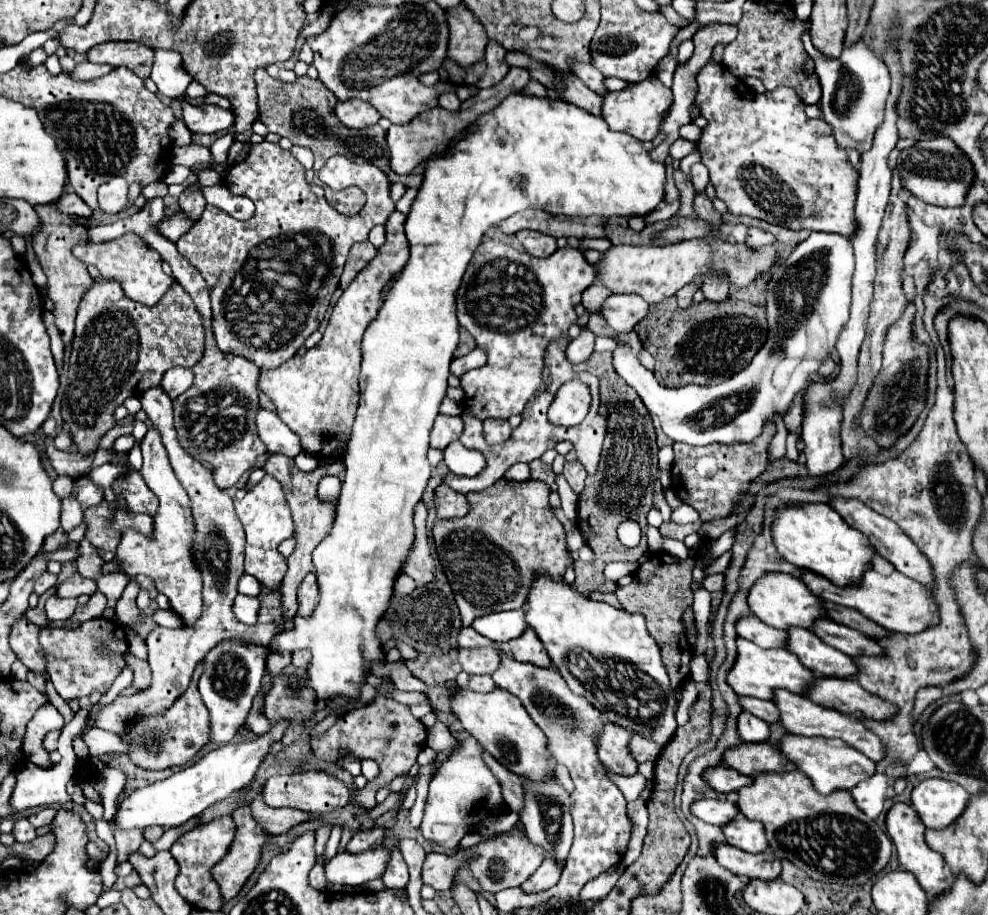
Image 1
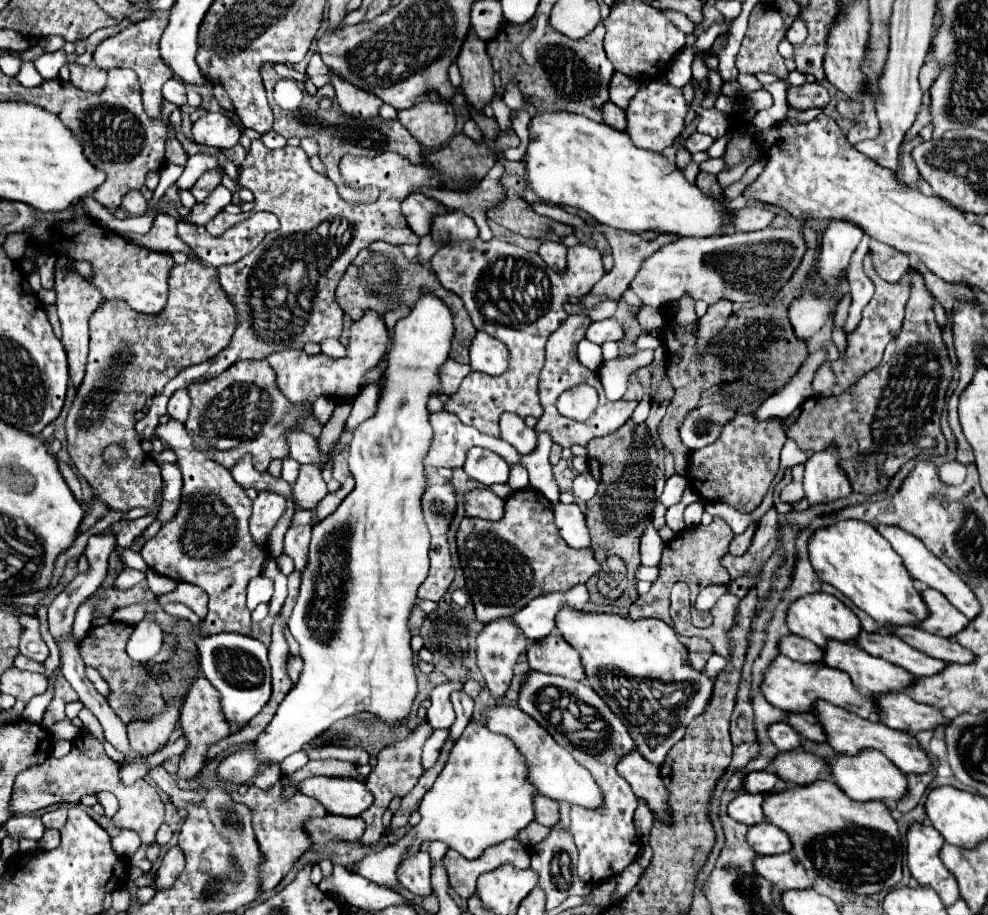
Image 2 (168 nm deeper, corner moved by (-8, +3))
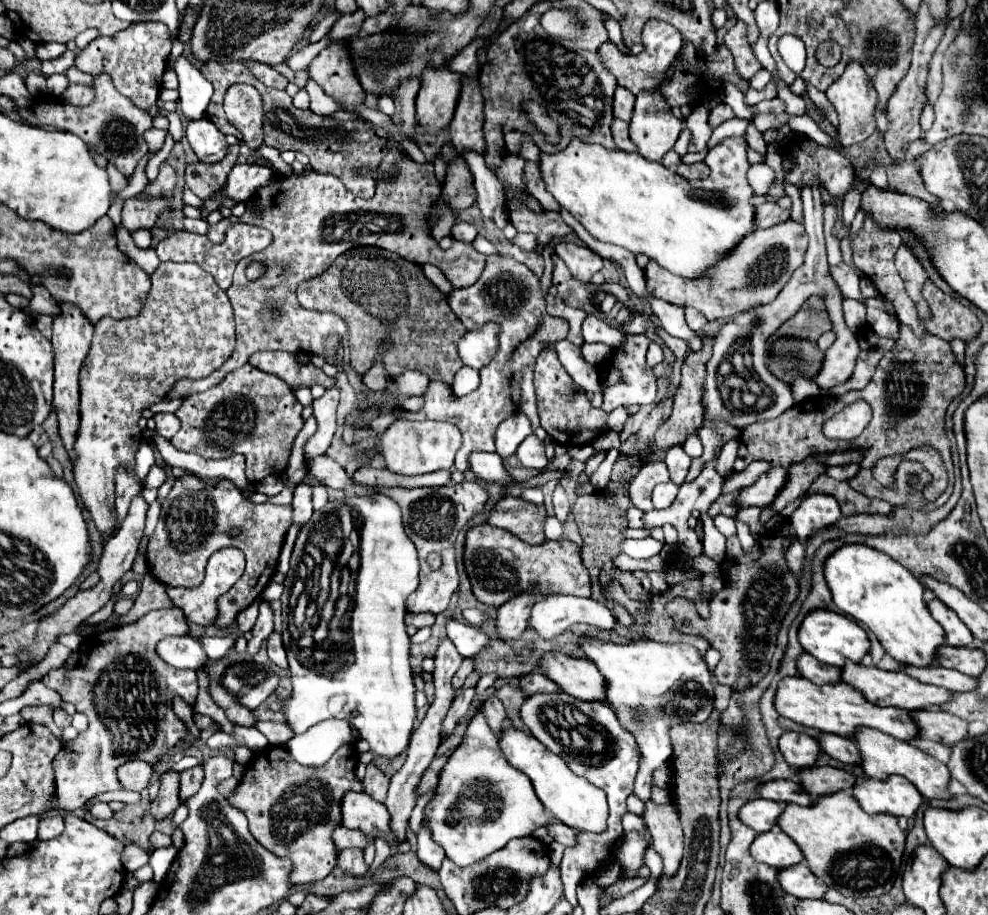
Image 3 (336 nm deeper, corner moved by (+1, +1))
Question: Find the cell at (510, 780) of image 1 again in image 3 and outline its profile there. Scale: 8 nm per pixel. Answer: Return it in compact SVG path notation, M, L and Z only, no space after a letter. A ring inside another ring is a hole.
M554 819L552 823L548 823L546 829L548 829L548 833L550 833L558 843L562 843L564 847L576 843L576 831L570 829L570 827L566 827L566 825L562 825L562 823L558 823L556 819Z

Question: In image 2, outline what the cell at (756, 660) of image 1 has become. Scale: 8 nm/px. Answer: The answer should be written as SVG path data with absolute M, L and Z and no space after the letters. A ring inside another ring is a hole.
M779 655L767 669L761 691L769 703L775 707L787 711L787 713L813 713L815 703L819 699L825 699L837 707L843 707L851 713L857 713L863 719L879 719L877 701L871 695L859 693L847 673L839 669L831 669L827 665L799 665L797 661L787 659L785 655Z

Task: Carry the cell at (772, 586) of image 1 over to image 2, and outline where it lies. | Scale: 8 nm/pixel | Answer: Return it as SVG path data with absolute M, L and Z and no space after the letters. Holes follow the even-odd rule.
M813 593L813 595L805 595L799 601L795 601L787 613L787 625L791 633L813 641L821 649L827 647L829 639L851 643L851 641L857 641L861 633L859 617L849 607L845 607L837 597L827 595L827 593Z

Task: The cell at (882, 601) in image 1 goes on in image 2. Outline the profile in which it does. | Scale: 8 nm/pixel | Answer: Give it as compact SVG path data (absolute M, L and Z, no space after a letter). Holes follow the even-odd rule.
M925 589L921 597L929 607L931 615L927 617L927 621L923 621L923 625L919 625L919 629L941 637L955 637L969 625L969 619L961 611L957 611L943 593L935 589Z

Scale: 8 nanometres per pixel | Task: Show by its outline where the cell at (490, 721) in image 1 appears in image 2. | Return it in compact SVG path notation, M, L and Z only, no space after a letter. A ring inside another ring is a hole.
M495 705L493 709L487 711L485 717L487 717L487 727L491 731L509 737L517 745L517 749L525 755L529 763L531 783L535 783L541 795L553 801L567 801L569 805L581 805L591 811L603 807L603 791L593 781L591 773L579 767L579 763L571 757L571 753L565 747L561 747L541 725L535 725L535 721L527 717L527 713L511 705Z

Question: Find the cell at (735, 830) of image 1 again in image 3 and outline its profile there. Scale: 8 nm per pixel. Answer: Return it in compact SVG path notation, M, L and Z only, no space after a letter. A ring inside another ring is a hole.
M778 827L770 829L768 833L758 833L750 845L750 855L756 861L776 869L796 865L804 859L800 847L790 837L786 837L786 833L782 833Z

